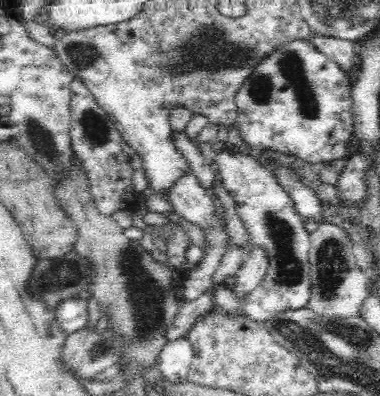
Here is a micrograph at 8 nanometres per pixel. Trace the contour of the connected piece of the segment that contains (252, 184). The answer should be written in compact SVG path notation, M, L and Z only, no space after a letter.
M221 151L215 155L215 170L219 170L223 187L232 194L236 209L244 227L250 235L250 242L262 246L268 254L269 268L263 280L249 294L239 296L239 308L228 312L220 306L212 307L218 316L247 318L265 323L282 312L299 310L309 302L309 259L310 234L303 227L304 219L296 211L294 200L277 182L274 174L257 159L245 153Z

